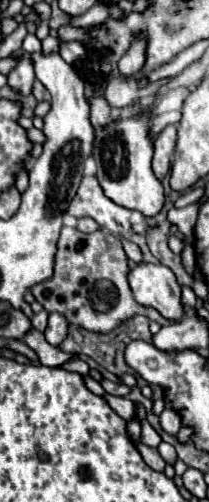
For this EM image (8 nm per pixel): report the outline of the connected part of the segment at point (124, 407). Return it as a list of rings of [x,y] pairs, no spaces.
[[[106,394],[104,400],[106,400],[106,402],[110,404],[110,408],[112,408],[118,416],[122,416],[126,422],[132,422],[132,420],[134,420],[134,416],[136,416],[134,404],[132,404],[128,398],[118,398],[118,396]]]

